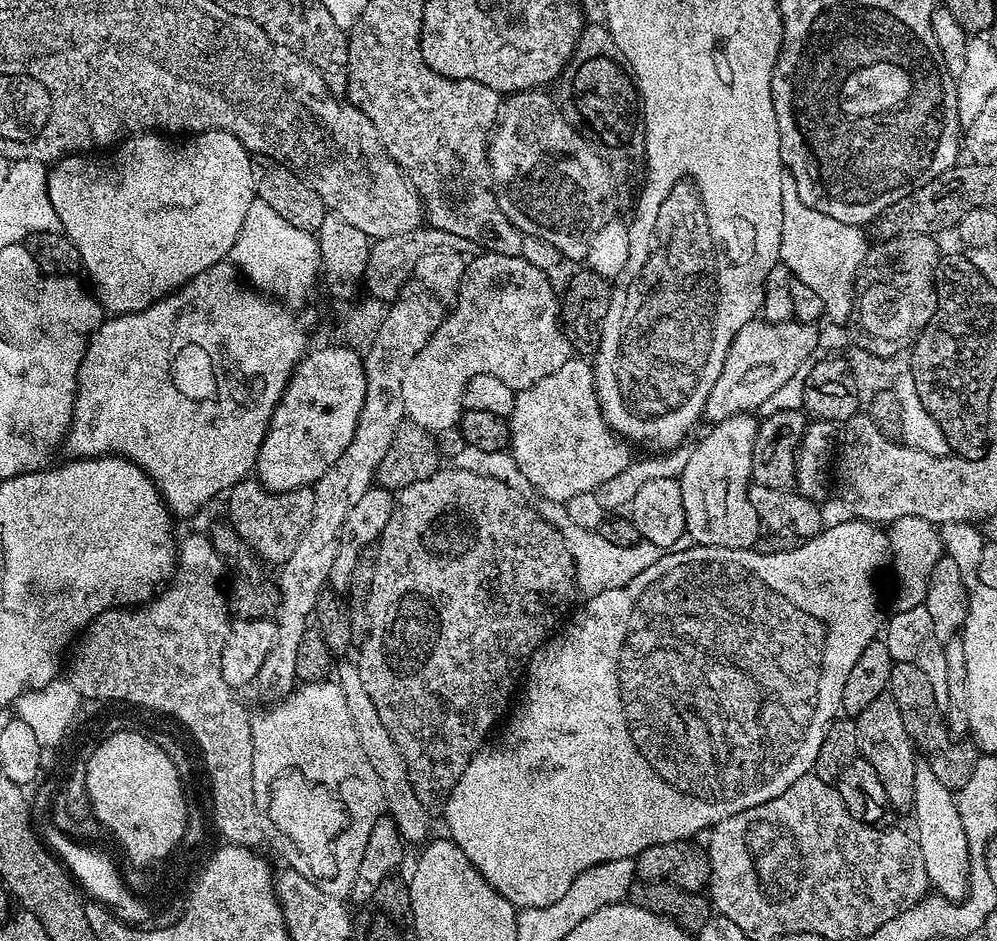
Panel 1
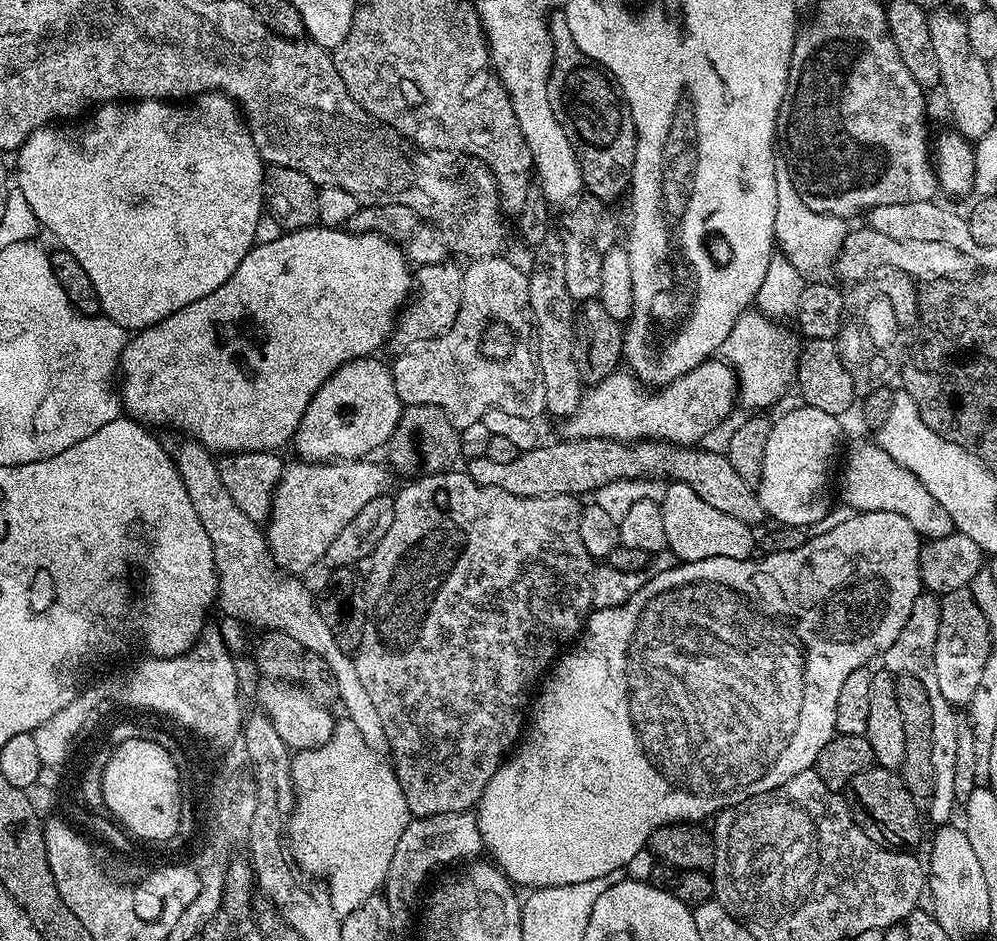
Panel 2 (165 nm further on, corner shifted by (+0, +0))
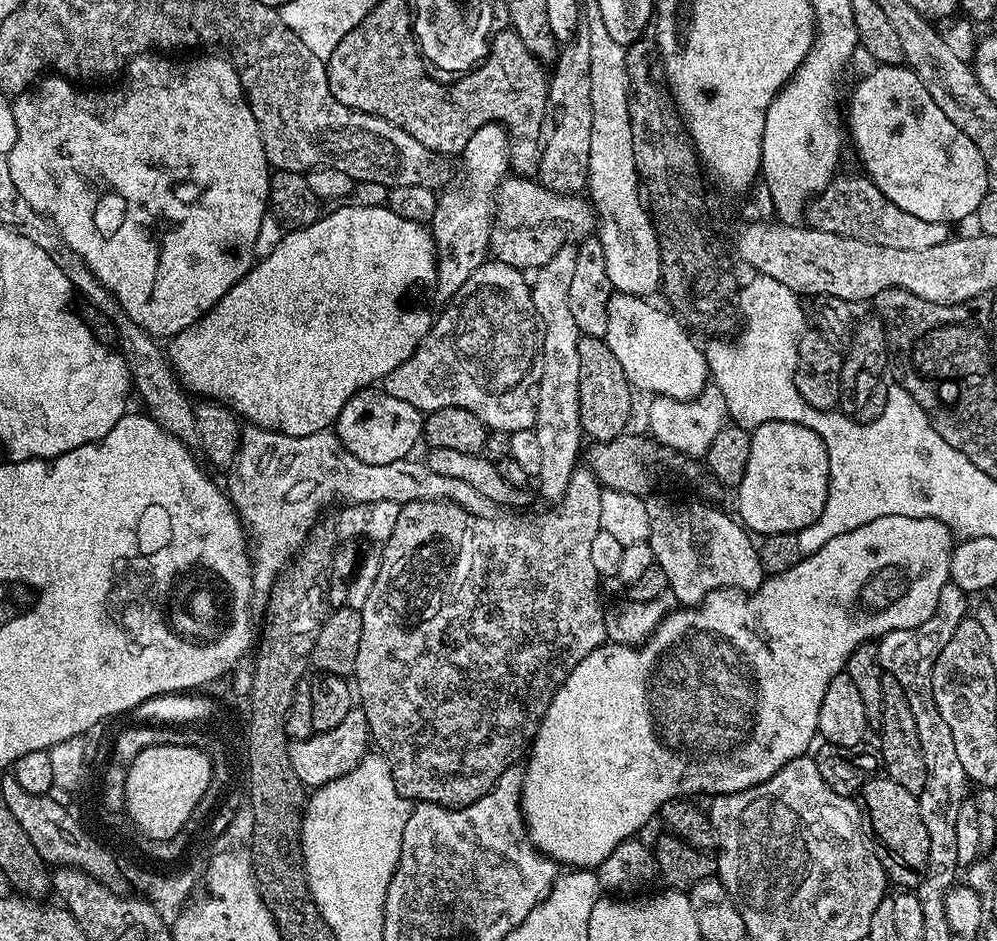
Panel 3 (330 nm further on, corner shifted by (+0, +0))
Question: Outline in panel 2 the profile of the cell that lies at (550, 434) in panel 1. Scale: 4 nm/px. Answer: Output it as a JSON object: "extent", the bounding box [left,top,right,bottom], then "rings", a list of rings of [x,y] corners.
{"extent":[563,358,737,446],"rings":[[[720,358],[705,360],[672,384],[663,385],[662,390],[649,390],[627,371],[615,370],[583,393],[580,408],[563,421],[563,435],[573,440],[664,440],[668,444],[696,446],[704,434],[733,412],[737,400],[737,375],[731,364]]]}

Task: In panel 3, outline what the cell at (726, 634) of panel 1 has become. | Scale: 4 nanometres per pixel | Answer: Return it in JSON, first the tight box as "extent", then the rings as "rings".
{"extent":[520,518,953,870],"rings":[[[874,518],[874,522],[858,526],[858,530],[850,530],[850,534],[830,538],[830,542],[822,546],[822,550],[809,552],[800,559],[798,566],[790,566],[790,570],[769,575],[755,592],[719,588],[698,606],[680,606],[669,612],[651,636],[639,646],[606,642],[598,650],[586,654],[586,658],[582,658],[578,666],[574,666],[566,682],[562,682],[562,686],[554,694],[526,756],[528,764],[524,768],[520,809],[524,812],[524,824],[528,827],[532,845],[544,856],[555,860],[557,865],[567,866],[572,870],[596,870],[600,863],[610,858],[610,853],[616,846],[633,839],[639,833],[636,831],[651,816],[653,819],[666,802],[696,798],[699,792],[705,798],[741,792],[750,786],[766,782],[766,778],[778,774],[778,770],[782,770],[786,762],[805,755],[812,739],[815,741],[818,736],[818,710],[822,710],[826,688],[839,672],[847,669],[850,654],[854,654],[858,646],[879,641],[888,632],[922,626],[926,618],[935,614],[938,598],[944,587],[950,583],[953,547],[952,529],[934,518]]]}

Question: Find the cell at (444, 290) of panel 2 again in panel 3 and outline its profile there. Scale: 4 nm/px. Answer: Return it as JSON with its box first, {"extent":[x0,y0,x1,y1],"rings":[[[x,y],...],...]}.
{"extent":[430,124,510,302],"rings":[[[487,124],[474,130],[460,158],[460,173],[443,185],[444,193],[441,191],[437,195],[436,209],[430,221],[432,240],[436,243],[434,291],[444,302],[458,294],[458,290],[466,286],[466,278],[470,278],[470,274],[474,274],[474,270],[478,270],[478,266],[486,263],[490,256],[488,243],[492,233],[492,217],[496,215],[496,192],[510,172],[508,132],[503,124]]]}

